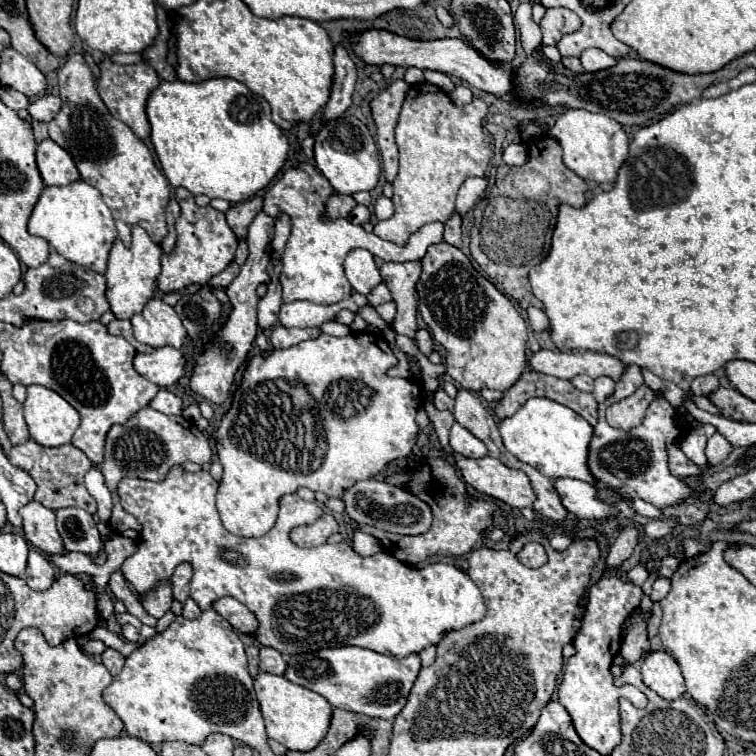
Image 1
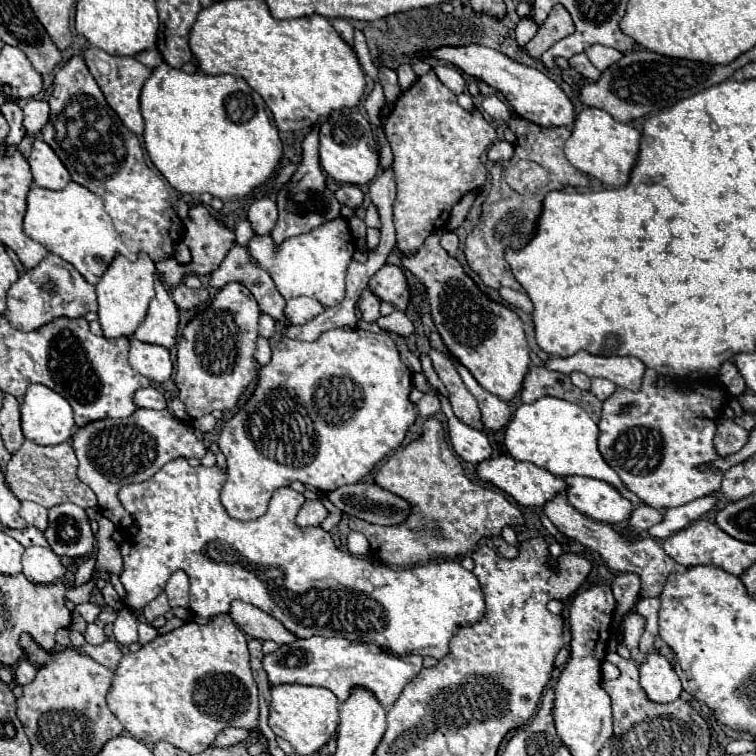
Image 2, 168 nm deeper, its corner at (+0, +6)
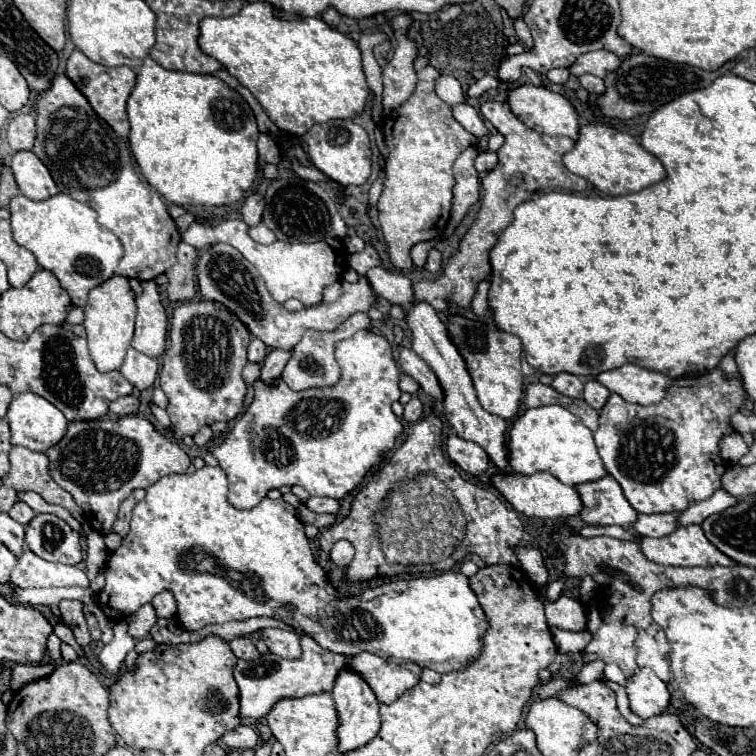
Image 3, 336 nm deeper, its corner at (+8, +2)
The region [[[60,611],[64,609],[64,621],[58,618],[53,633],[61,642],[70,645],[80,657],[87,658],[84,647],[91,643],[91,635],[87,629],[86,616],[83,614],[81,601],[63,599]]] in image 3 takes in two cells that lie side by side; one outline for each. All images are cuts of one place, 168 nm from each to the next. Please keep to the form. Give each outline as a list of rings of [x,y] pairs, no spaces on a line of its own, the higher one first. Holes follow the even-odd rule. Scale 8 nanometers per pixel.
[[[63,599],[60,603],[60,611],[64,609],[64,622],[73,631],[76,642],[83,648],[91,643],[91,635],[87,629],[86,616],[83,614],[81,601],[68,601]]]
[[[58,618],[55,627],[53,627],[53,633],[57,635],[61,642],[70,645],[70,647],[76,650],[76,653],[80,657],[87,658],[84,648],[76,642],[76,638],[73,636],[73,631],[69,628],[68,624]]]

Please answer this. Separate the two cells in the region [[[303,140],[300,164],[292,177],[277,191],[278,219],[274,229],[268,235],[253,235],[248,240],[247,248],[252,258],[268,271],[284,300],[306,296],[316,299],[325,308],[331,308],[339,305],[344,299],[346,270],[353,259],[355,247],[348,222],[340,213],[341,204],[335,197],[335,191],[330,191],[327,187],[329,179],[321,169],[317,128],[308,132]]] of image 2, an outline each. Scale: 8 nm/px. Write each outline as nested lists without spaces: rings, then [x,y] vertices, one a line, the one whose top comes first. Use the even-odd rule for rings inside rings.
[[[313,128],[303,139],[300,152],[301,162],[297,165],[296,171],[288,181],[277,191],[276,204],[278,219],[271,231],[271,237],[277,244],[281,244],[290,237],[304,235],[341,217],[341,204],[335,197],[335,191],[327,187],[329,181],[319,162],[319,134],[317,128]]]
[[[342,216],[309,233],[290,237],[281,244],[275,243],[271,234],[255,234],[248,240],[247,248],[252,258],[268,271],[284,300],[306,296],[331,308],[344,299],[346,270],[355,247],[348,222]]]

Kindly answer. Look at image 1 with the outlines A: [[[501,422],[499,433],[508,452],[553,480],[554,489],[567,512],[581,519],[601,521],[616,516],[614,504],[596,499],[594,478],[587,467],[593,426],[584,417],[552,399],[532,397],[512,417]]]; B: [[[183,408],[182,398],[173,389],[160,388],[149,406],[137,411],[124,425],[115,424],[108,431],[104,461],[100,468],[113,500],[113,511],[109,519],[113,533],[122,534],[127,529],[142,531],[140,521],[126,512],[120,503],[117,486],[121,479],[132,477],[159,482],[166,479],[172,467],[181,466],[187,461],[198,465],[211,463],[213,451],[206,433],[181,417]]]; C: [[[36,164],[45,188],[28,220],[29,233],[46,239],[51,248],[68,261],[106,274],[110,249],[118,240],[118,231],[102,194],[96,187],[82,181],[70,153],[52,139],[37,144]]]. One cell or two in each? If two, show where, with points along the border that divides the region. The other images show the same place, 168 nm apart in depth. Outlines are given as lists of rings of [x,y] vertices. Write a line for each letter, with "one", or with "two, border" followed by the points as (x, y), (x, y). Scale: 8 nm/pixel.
A: two, border (553, 480), (559, 477), (570, 477), (585, 480), (592, 484)
B: two, border (148, 406), (166, 414), (180, 416)
C: two, border (81, 178), (68, 184), (45, 186)

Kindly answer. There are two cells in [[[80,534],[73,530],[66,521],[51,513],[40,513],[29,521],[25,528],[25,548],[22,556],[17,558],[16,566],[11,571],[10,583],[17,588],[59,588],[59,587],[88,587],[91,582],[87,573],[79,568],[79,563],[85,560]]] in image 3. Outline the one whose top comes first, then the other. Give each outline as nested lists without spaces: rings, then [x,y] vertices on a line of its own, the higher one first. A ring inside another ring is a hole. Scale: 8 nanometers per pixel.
[[[40,513],[25,528],[25,544],[46,561],[78,566],[85,560],[80,534],[51,513]]]
[[[27,545],[11,571],[10,583],[22,589],[91,585],[87,573],[79,566],[41,559]]]

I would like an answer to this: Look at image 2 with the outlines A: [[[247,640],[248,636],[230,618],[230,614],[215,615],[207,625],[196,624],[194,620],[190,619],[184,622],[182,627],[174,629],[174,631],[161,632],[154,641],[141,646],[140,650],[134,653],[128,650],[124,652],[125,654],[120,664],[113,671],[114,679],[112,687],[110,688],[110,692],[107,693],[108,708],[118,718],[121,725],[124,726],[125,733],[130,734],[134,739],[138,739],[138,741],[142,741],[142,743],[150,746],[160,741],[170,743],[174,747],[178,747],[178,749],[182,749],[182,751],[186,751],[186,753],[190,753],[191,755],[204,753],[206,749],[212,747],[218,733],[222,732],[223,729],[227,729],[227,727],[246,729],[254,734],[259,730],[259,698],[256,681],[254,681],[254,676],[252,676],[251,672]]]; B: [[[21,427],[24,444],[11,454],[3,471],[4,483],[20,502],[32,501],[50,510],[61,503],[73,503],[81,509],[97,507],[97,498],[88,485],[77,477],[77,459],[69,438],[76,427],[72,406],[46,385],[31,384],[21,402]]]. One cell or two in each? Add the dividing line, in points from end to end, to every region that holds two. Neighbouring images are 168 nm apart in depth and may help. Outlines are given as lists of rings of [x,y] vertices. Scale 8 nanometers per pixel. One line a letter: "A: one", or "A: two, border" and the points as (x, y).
A: one
B: two, border (25, 440), (31, 440), (42, 445), (68, 441)

